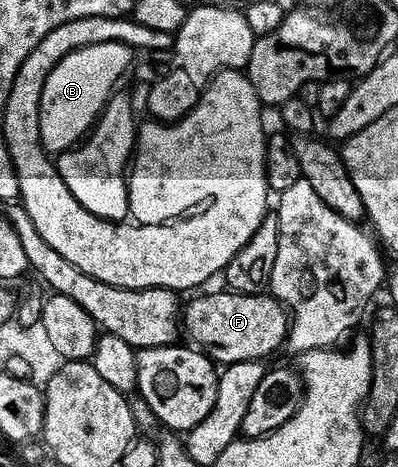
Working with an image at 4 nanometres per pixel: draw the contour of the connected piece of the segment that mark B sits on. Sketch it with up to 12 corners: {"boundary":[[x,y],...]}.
{"boundary":[[129,43],[76,48],[39,100],[46,152],[89,131],[133,65]]}

